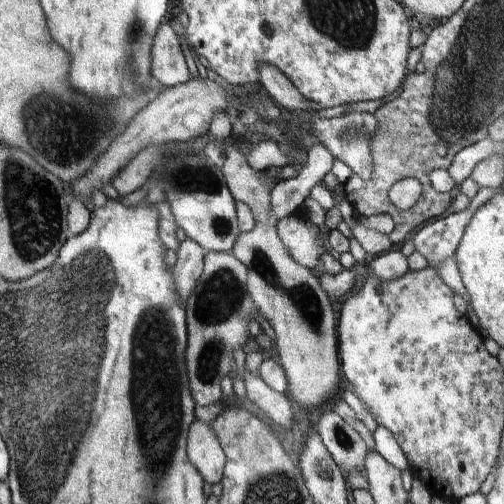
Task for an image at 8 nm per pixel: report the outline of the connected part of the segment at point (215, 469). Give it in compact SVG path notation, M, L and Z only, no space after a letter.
M197 418L187 435L187 458L203 482L215 485L222 481L226 458L208 423Z

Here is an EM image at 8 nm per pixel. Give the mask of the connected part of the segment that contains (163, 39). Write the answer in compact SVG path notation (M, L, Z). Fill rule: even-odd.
M168 24L158 28L151 62L151 76L163 87L174 87L191 80L179 37Z

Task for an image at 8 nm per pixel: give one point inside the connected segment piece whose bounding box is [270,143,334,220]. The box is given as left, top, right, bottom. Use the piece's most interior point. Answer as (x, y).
(291, 193)

